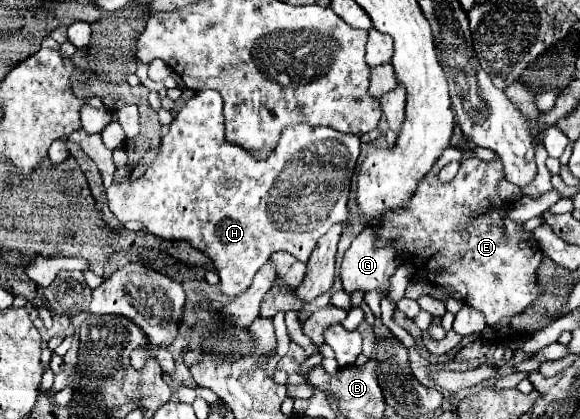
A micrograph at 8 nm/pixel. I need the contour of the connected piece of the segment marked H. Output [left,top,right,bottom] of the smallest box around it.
[107,90,361,298]

